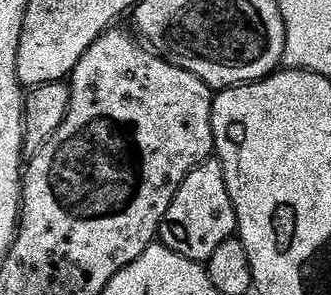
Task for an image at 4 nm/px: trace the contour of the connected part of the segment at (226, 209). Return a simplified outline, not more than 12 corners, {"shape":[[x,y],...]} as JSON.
{"shape":[[220,159],[197,164],[160,242],[202,265],[237,235]]}

